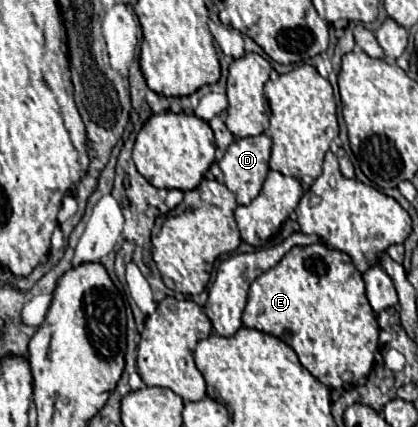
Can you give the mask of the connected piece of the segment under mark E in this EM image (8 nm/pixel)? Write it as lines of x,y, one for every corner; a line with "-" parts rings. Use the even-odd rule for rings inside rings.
325,243
307,247
293,247
275,267
261,273
249,289
249,301
243,311
243,325
265,333
271,333
295,349
301,365
313,373
329,389
345,385
343,375
351,373
351,383
365,379
375,363
375,351
379,349
379,325
373,317
373,309
365,297
365,283
355,269
351,257
339,249
331,249

